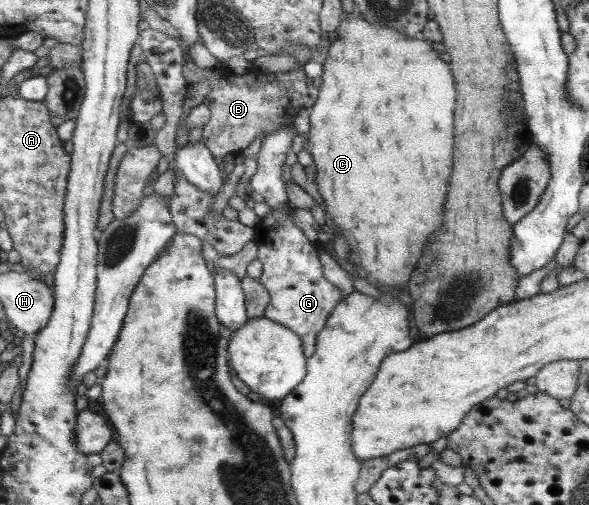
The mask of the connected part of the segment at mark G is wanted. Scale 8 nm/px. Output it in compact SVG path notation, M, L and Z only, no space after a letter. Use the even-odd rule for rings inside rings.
M279 207L278 209L271 209L269 213L267 213L264 217L260 218L260 221L256 223L256 225L253 227L253 242L257 245L257 252L255 255L255 258L260 261L262 264L261 266L261 273L260 277L258 278L258 281L260 281L260 285L266 289L266 292L268 292L268 306L266 309L264 309L264 313L262 313L262 318L266 318L268 320L271 320L274 323L278 323L284 328L288 328L290 331L294 331L296 335L300 337L300 340L303 343L303 355L305 357L311 357L315 353L315 345L316 345L316 334L319 333L320 330L324 328L324 323L327 322L328 315L331 314L331 312L335 309L335 306L342 301L342 297L340 295L340 291L332 286L329 281L325 280L323 278L321 268L320 268L320 262L318 262L318 253L316 252L319 245L315 244L311 241L308 241L306 238L306 235L303 234L302 231L300 231L300 228L296 227L295 223L292 223L292 207Z

